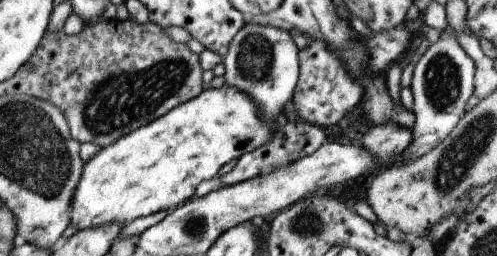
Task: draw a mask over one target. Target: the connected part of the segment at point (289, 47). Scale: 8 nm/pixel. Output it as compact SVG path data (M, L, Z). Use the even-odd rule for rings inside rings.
M246 23L231 41L228 54L223 57L226 85L249 96L262 122L279 121L283 118L286 105L293 100L299 81L298 53L290 33L285 30Z

